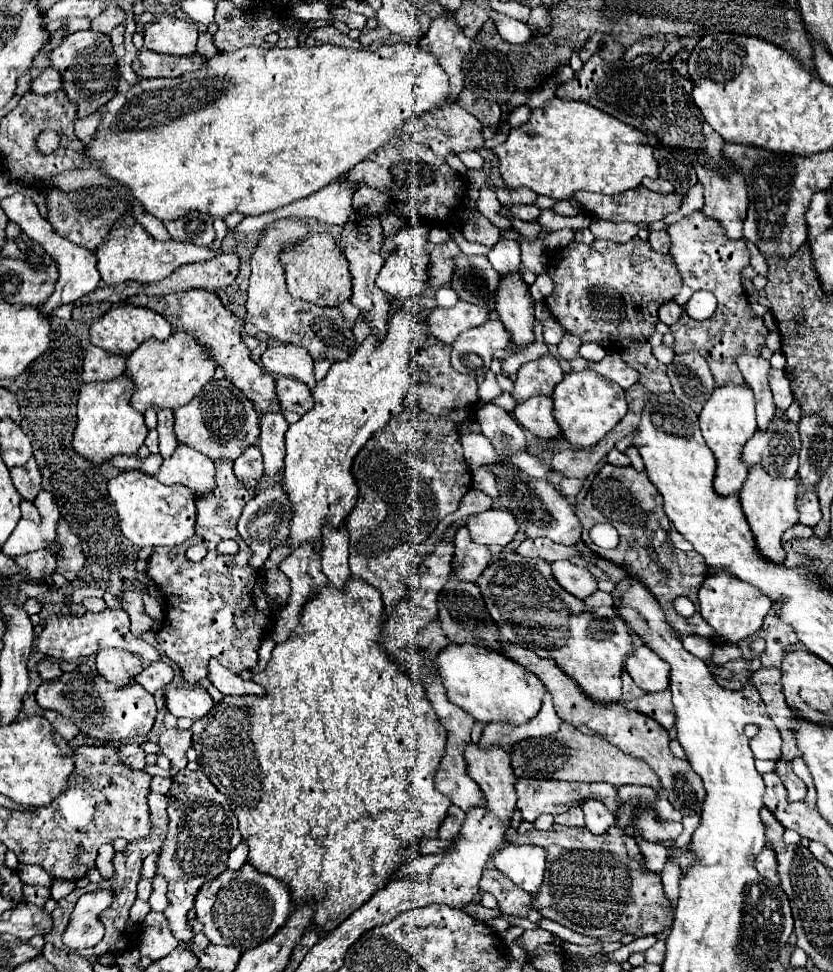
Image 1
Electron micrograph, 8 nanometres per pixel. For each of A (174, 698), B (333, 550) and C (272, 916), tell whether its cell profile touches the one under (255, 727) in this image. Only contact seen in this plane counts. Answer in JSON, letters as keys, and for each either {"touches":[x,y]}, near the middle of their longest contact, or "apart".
{"A":{"touches":[206,714]},"B":{"touches":[337,589]},"C":{"touches":[276,879]}}

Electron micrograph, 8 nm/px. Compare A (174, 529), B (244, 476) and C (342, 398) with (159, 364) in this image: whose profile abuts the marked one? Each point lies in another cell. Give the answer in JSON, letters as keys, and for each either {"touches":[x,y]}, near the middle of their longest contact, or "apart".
{"A":"apart","B":"apart","C":"apart"}

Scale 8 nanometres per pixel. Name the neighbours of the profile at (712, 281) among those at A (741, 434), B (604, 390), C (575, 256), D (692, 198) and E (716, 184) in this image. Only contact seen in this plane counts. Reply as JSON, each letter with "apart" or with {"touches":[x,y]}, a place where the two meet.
{"A":{"touches":[729,384]},"B":"apart","C":{"touches":[678,273]},"D":{"touches":[684,216]},"E":{"touches":[720,227]}}

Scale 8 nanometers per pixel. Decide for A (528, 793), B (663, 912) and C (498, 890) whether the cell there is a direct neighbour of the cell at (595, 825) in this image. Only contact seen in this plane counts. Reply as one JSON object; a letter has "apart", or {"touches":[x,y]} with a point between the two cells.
{"A":{"touches":[600,801]},"B":{"touches":[598,834]},"C":"apart"}

